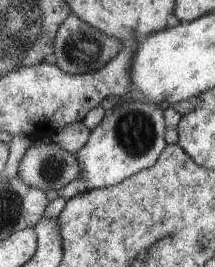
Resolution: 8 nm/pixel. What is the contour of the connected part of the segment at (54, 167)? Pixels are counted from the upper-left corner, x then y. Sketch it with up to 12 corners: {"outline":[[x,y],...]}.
{"outline":[[37,143],[17,177],[33,189],[58,191],[79,177],[77,155]]}

